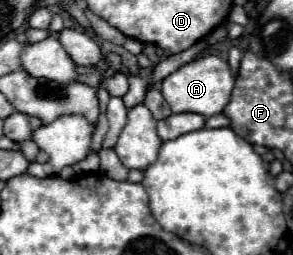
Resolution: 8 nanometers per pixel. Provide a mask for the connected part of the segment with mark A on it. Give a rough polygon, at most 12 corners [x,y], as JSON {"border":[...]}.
{"border":[[197,57],[165,77],[173,113],[211,117],[235,79],[227,61]]}

